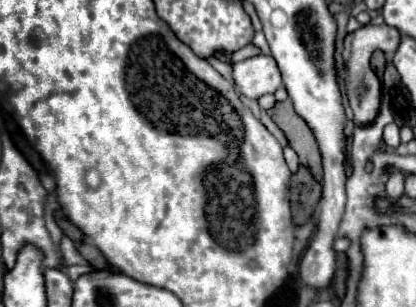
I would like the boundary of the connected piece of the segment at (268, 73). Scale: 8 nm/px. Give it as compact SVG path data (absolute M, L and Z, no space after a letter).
M255 55L233 65L233 85L237 95L259 99L281 87L281 73L273 57Z

